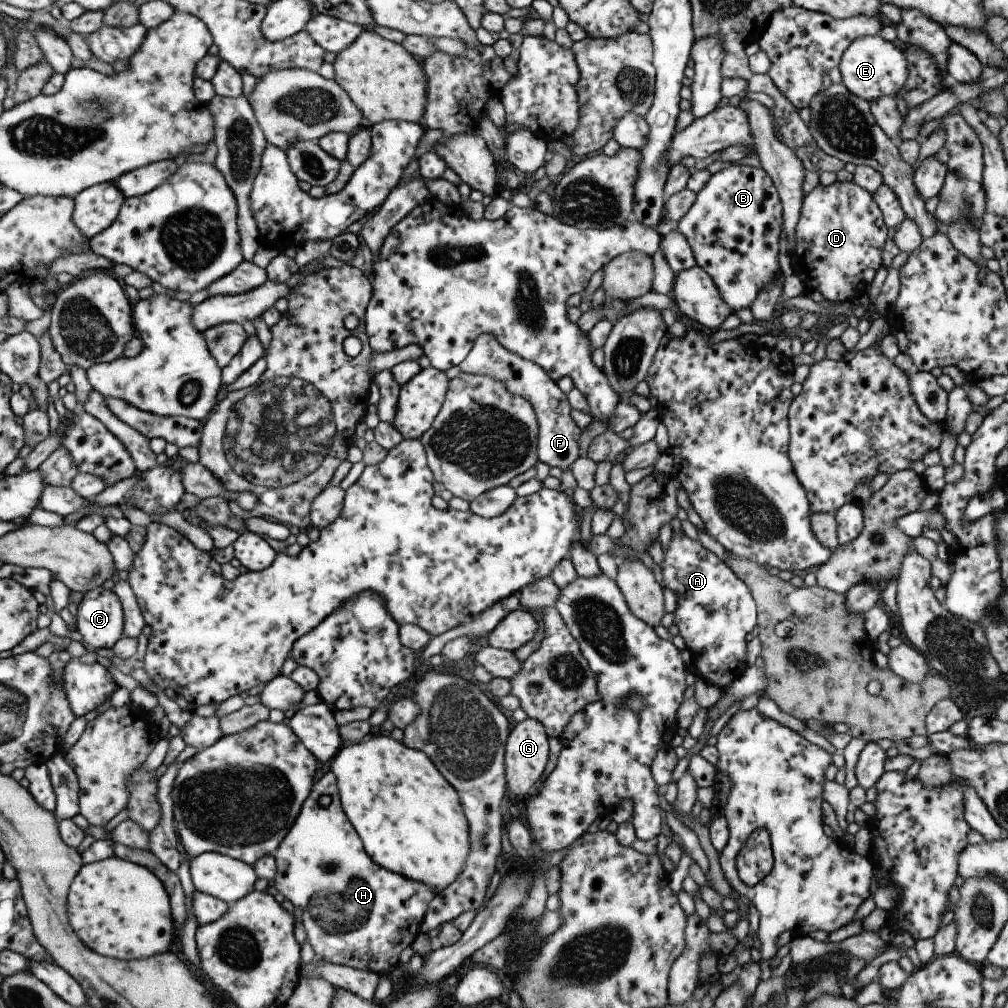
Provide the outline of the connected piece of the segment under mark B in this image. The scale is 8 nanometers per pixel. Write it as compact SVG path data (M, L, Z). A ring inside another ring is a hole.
M734 164L712 174L706 186L697 192L696 202L675 227L688 240L697 265L710 274L716 288L720 290L722 300L735 313L742 308L750 308L764 286L772 284L776 276L783 276L778 262L782 224L783 206L768 173L762 168Z

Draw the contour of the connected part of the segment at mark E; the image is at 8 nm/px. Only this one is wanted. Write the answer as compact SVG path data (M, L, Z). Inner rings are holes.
M862 36L853 40L844 50L837 66L842 76L842 83L852 94L867 100L869 103L882 96L897 96L903 84L908 80L908 60L902 50L892 42L880 37Z

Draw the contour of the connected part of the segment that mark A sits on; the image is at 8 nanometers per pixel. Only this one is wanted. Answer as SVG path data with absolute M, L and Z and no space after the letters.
M683 532L672 535L668 550L664 552L662 562L663 588L676 594L677 608L674 611L674 624L682 636L685 648L695 661L696 674L706 682L722 688L740 678L749 666L746 662L746 636L757 624L757 608L750 589L742 579L716 554L702 546L700 541L688 538Z

